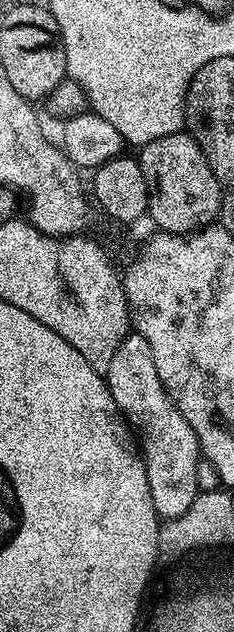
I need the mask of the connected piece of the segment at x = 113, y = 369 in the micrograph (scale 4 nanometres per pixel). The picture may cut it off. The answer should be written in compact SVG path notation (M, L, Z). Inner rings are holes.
M133 332L127 334L120 348L116 348L116 356L112 356L112 364L108 364L104 377L106 387L112 392L112 400L116 400L123 418L136 435L136 442L148 472L148 492L152 492L152 504L159 519L173 520L184 516L184 512L188 512L188 508L192 506L192 500L200 493L196 480L196 466L200 459L198 437L196 432L192 432L192 424L184 420L180 408L176 408L176 404L168 396L160 380L160 372L156 372L156 360L152 360L152 348L148 348L148 340Z

